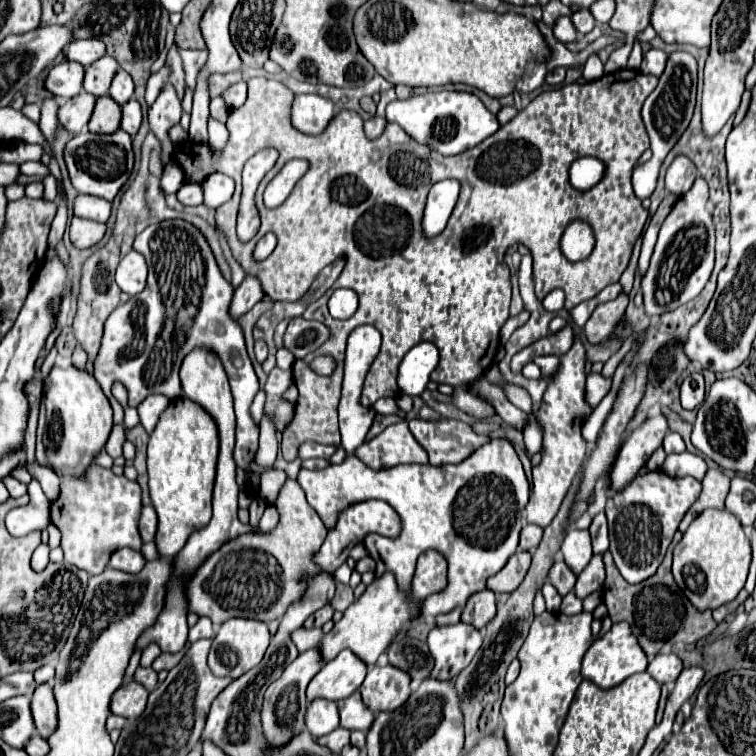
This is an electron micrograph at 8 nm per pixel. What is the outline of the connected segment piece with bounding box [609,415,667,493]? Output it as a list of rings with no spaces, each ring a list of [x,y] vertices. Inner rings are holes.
[[[663,415],[649,417],[643,421],[633,435],[627,439],[627,443],[621,447],[617,461],[611,471],[611,493],[623,491],[639,473],[639,469],[647,463],[651,453],[663,443],[667,431],[667,421]]]

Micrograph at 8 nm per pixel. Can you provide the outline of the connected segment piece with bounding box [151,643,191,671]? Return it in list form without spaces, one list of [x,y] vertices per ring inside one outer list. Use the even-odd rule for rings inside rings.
[[[187,643],[185,647],[183,647],[183,651],[179,651],[179,653],[161,653],[155,661],[153,661],[153,669],[155,671],[163,671],[163,669],[173,669],[179,661],[181,661],[181,657],[185,655],[185,651],[191,647],[191,643]]]

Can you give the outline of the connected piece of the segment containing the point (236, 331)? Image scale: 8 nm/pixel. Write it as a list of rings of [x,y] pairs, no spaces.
[[[183,219],[149,225],[141,235],[137,235],[133,249],[143,253],[147,259],[147,287],[109,315],[103,343],[95,359],[95,379],[115,411],[115,423],[123,423],[123,407],[111,395],[113,381],[125,383],[129,391],[129,407],[137,407],[139,401],[151,393],[163,393],[169,399],[175,399],[181,395],[179,365],[183,357],[197,345],[211,347],[219,353],[225,365],[235,399],[237,443],[233,459],[237,467],[249,475],[250,487],[257,494],[260,478],[249,465],[255,461],[259,425],[253,421],[249,407],[259,391],[259,379],[245,351],[241,325],[231,319],[229,313],[235,291],[233,285],[223,277],[205,235]]]

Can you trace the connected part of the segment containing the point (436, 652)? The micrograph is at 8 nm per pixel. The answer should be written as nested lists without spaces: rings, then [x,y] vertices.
[[[459,621],[455,625],[431,629],[427,643],[435,659],[429,677],[439,681],[453,681],[481,649],[483,637],[475,627]]]

